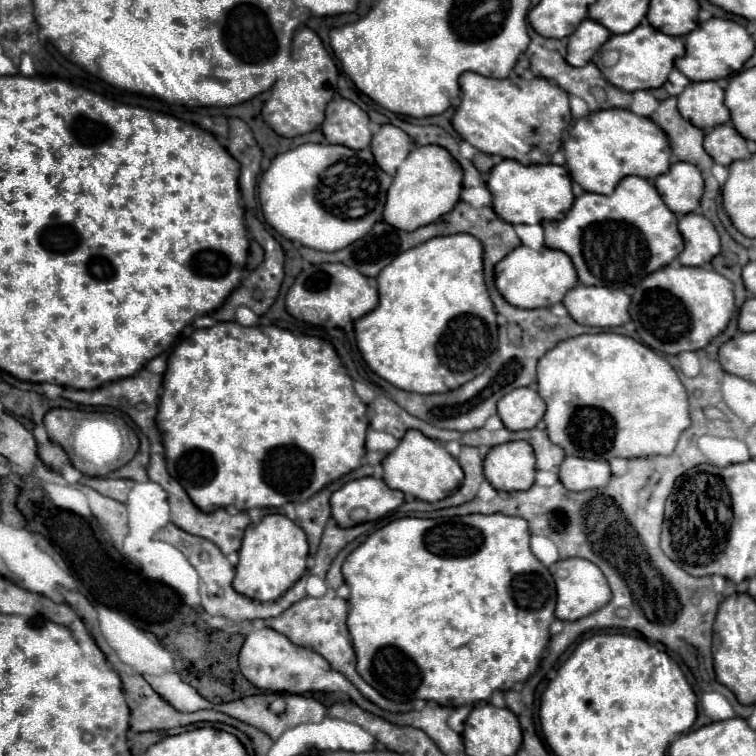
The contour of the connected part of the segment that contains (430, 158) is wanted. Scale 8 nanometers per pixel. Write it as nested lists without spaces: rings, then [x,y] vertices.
[[[416,146],[398,168],[386,196],[384,222],[398,230],[416,230],[448,214],[462,192],[462,168],[442,146]]]

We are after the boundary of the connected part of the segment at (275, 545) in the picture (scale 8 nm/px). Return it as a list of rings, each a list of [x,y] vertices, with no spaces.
[[[268,514],[258,524],[252,524],[244,532],[242,548],[240,548],[240,562],[236,566],[234,576],[234,590],[260,600],[278,600],[288,588],[292,588],[306,570],[306,556],[308,556],[308,542],[304,530],[294,524],[290,518],[282,514]]]

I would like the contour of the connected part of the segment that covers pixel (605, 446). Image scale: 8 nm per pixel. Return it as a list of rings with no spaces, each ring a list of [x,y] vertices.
[[[614,332],[582,334],[548,350],[538,362],[538,394],[548,406],[546,432],[554,444],[566,450],[566,456],[612,460],[672,454],[680,434],[690,426],[688,396],[676,370],[646,344]]]

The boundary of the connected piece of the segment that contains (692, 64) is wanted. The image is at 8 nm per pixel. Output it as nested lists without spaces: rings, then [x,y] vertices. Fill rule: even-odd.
[[[710,18],[698,24],[696,30],[692,30],[686,36],[686,56],[676,60],[676,68],[692,82],[718,80],[722,78],[722,64],[738,72],[752,54],[754,54],[754,40],[742,24],[724,18]]]

